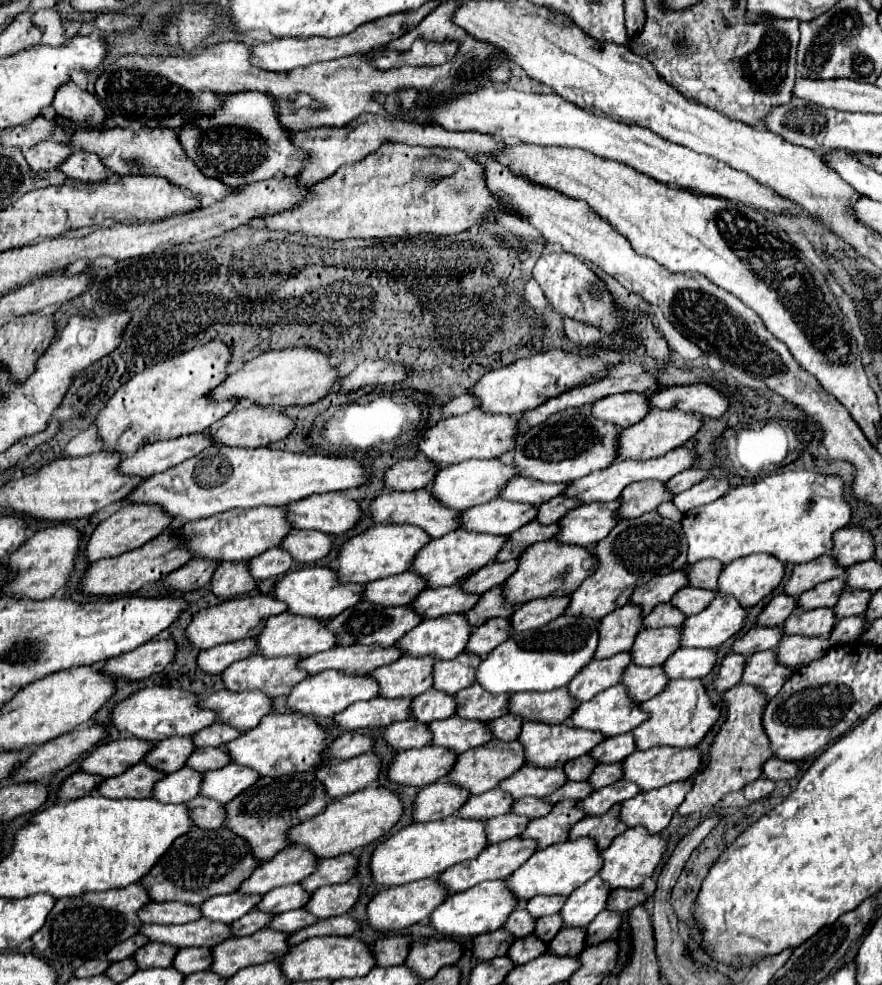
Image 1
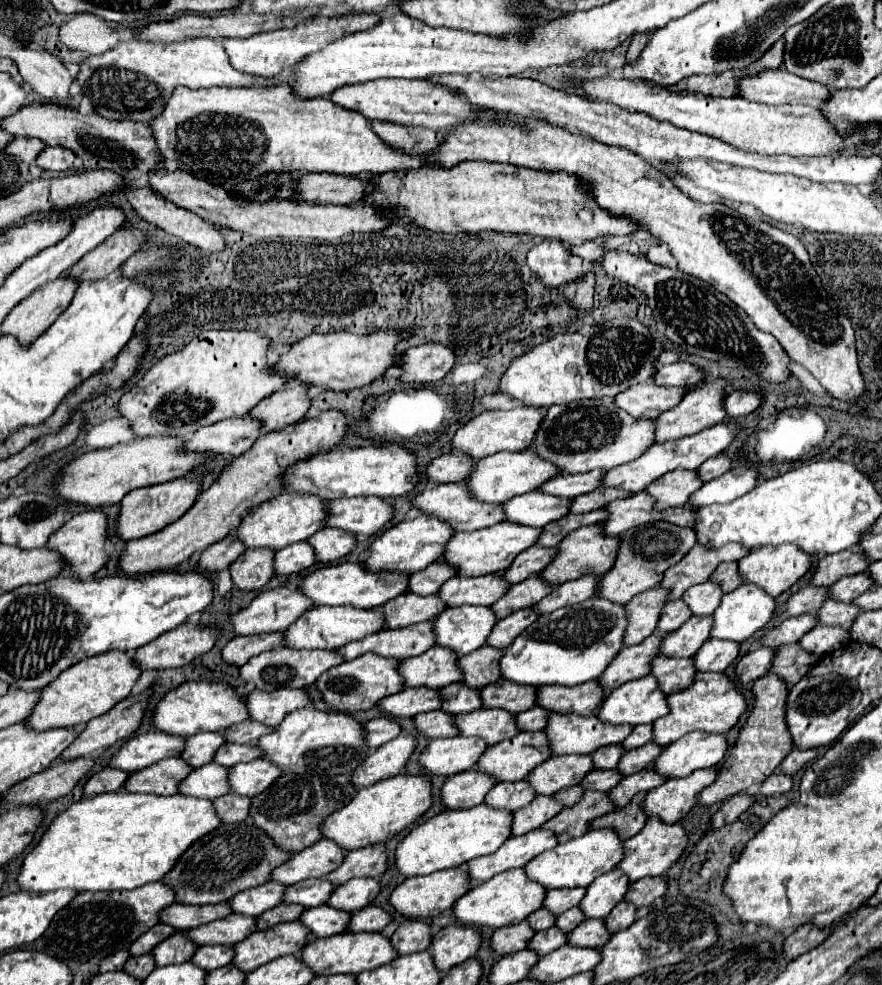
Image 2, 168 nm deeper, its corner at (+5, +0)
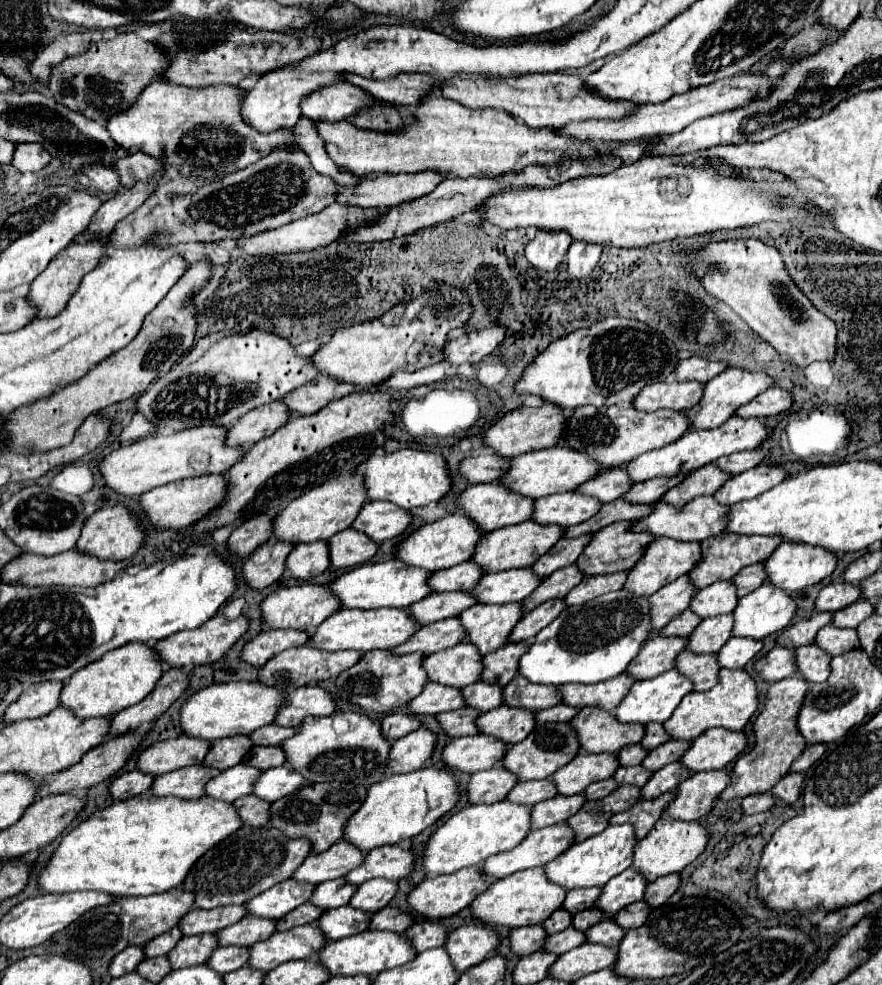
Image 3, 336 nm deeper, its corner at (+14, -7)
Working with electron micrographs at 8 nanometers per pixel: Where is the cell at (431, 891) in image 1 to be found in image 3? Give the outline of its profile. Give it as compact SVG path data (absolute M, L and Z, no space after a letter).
M466 867L466 871L456 871L454 875L438 875L438 877L426 877L416 889L412 889L408 897L408 905L418 917L424 919L444 919L450 915L456 915L458 911L466 909L472 899L476 899L486 887L488 879L482 875L480 867Z

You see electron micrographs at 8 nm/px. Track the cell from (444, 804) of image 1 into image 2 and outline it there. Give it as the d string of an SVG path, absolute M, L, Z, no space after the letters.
M475 768L465 770L447 778L441 796L447 808L473 808L483 804L487 792L495 786L491 776L483 776L483 772L475 772Z

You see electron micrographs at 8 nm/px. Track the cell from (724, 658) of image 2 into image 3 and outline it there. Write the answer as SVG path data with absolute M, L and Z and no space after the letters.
M732 637L716 653L716 659L718 659L718 665L720 667L726 667L726 669L742 669L760 649L762 649L762 641Z

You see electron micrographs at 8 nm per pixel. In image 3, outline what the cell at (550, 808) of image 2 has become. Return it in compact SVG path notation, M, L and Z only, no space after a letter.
M572 795L572 797L552 797L546 801L540 801L530 811L530 829L542 829L550 825L558 825L566 821L570 815L574 815L584 805L584 795Z

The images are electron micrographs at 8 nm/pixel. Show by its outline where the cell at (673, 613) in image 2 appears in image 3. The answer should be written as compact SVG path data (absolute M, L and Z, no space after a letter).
M682 611L678 617L674 617L662 631L662 637L688 637L690 631L694 631L694 627L700 623L700 619L690 611Z

